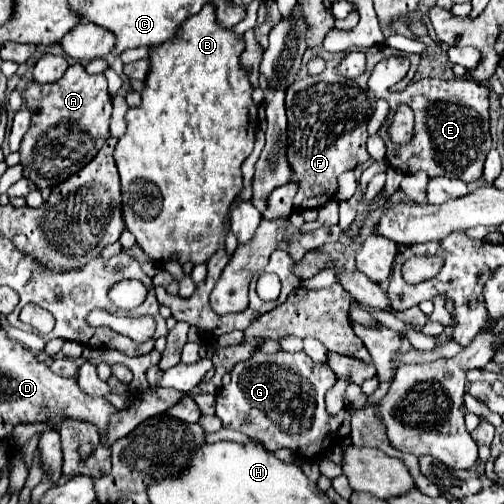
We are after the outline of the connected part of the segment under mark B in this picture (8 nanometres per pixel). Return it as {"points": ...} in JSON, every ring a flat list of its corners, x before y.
{"points":[[205,5,197,15,191,15,189,21,183,21,179,25,179,31,173,39,169,39,167,43,149,47,149,61,151,61,151,69,145,77,145,87,141,91,141,105,137,107,129,107,125,121,127,121,127,131,125,135,119,139,117,147,115,147,115,163,121,175,121,193,123,193,123,219,127,229,137,237,137,243,141,245,141,249,157,263,165,263,171,255,177,255,179,263,187,263,191,261,193,265,199,263,207,263,207,257,211,257,215,251,225,247,225,217,229,213,231,203,235,201,235,197,241,193,243,183,241,183,241,163,249,157,249,153,253,151,253,141,259,125,257,117,257,105,251,99,253,87,249,83,249,77,241,65,241,53,245,51,245,41,243,37,235,35,233,29,221,27,217,23,215,17,215,5]]}

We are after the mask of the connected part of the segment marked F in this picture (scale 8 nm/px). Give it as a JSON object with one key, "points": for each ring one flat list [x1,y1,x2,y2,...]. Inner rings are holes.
{"points":[[373,45,369,49,351,49,363,51,367,55,367,69,357,79,347,79,337,73,339,53,327,53,322,46,308,47,302,59,300,71,287,89,287,161,291,167,291,183,295,183,297,195,293,199,293,211,319,209,337,191,337,177,345,171,355,169,357,165,369,159,365,149,367,143,367,121,375,111,375,95,367,89,367,79,373,67,391,55,405,55,403,51,391,49,387,45],[319,55,325,59,327,67,321,75,307,75,306,65,309,57]]}

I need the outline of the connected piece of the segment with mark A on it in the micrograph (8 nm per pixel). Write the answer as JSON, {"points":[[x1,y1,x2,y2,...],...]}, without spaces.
{"points":[[81,63,71,65,65,75,53,85,35,85,33,81,25,87,27,109,31,109,31,127,21,141,21,165,23,177,31,179,37,189,49,189,63,183,67,177,81,171,109,139,109,117,111,117,111,95,107,91,105,75,89,75]]}

